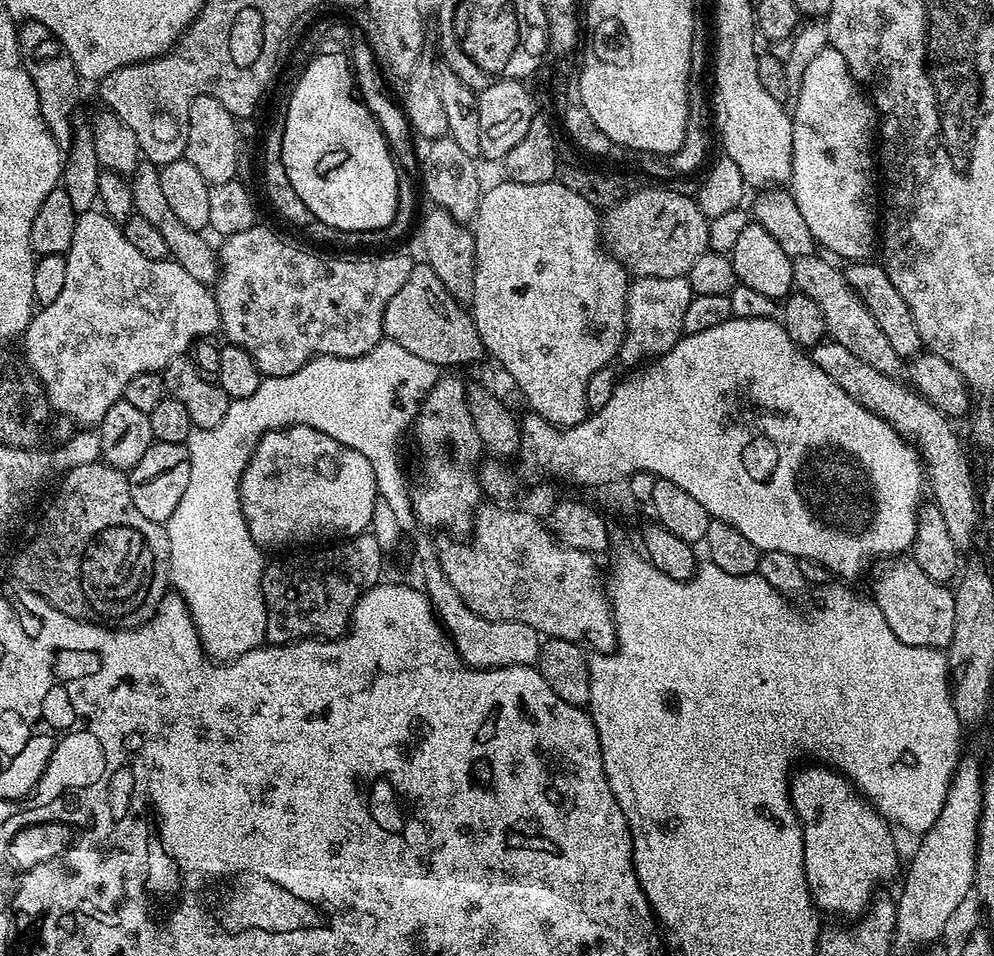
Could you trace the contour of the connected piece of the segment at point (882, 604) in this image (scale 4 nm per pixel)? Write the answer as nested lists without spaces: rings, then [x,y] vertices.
[[[881,558],[876,561],[870,575],[871,599],[875,600],[878,610],[882,610],[882,618],[886,618],[886,626],[894,630],[898,642],[919,648],[947,649],[954,638],[956,593],[951,587],[934,582],[934,578],[930,578],[930,574],[926,574],[926,570],[911,558]]]

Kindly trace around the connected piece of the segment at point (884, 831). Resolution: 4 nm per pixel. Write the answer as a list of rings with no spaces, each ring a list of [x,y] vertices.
[[[797,767],[788,785],[792,810],[804,829],[806,882],[812,903],[821,913],[859,918],[877,895],[876,887],[894,879],[896,871],[897,876],[901,871],[896,840],[888,821],[857,792],[852,781],[835,768],[819,767]]]

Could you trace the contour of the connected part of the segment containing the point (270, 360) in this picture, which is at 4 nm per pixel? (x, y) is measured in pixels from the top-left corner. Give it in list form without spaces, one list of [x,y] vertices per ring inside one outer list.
[[[263,226],[242,230],[242,234],[230,234],[223,237],[221,244],[224,245],[219,245],[218,248],[220,274],[214,283],[216,305],[220,311],[220,332],[222,336],[225,336],[223,339],[227,343],[242,346],[242,350],[246,350],[250,354],[250,358],[254,358],[261,377],[294,374],[299,368],[306,366],[306,362],[310,362],[315,356],[358,358],[370,350],[374,350],[374,346],[378,346],[381,340],[385,339],[384,311],[386,310],[386,302],[390,302],[390,298],[394,298],[394,294],[398,294],[398,290],[402,290],[402,286],[406,283],[406,278],[410,278],[410,270],[414,266],[412,257],[404,250],[402,252],[386,252],[387,250],[384,250],[380,252],[381,256],[371,256],[372,252],[368,250],[353,250],[354,252],[349,256],[331,256],[328,252],[315,252],[312,248],[291,244],[290,241],[283,240],[274,229],[263,228]]]

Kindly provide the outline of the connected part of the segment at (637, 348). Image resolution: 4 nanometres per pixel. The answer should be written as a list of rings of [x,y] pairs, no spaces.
[[[642,276],[633,279],[628,285],[628,305],[626,306],[626,326],[624,341],[618,353],[619,363],[640,366],[664,356],[680,340],[684,327],[682,318],[686,306],[690,306],[694,293],[683,276],[658,278]]]

